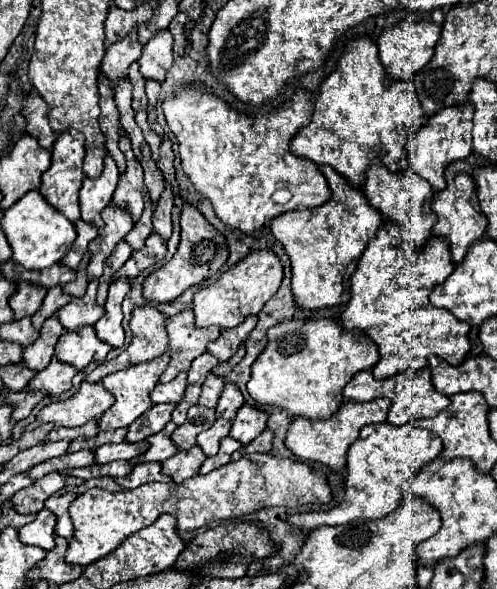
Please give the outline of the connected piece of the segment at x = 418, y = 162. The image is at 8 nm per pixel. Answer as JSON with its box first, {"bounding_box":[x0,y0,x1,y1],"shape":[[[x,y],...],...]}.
{"bounding_box":[406,102,472,192],"shape":[[[472,102],[464,104],[464,108],[444,108],[444,112],[430,116],[428,122],[416,134],[416,138],[410,138],[410,142],[406,144],[406,152],[410,168],[424,180],[428,180],[434,192],[444,190],[444,170],[450,164],[466,160],[472,154]]]}

